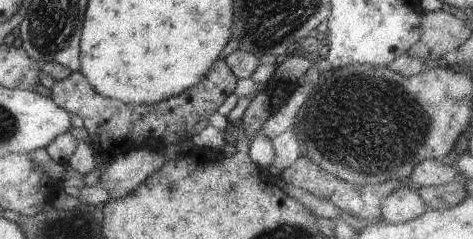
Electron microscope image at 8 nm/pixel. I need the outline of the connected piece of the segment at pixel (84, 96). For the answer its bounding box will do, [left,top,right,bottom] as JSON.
[50,59,235,159]

